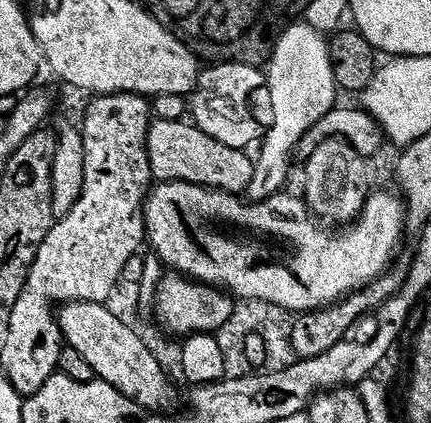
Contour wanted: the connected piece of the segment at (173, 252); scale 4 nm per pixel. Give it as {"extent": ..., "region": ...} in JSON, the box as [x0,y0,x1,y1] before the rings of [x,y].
{"extent":[142,181,404,315],"region":[[[163,181],[147,192],[142,207],[144,237],[154,248],[151,249],[153,256],[163,266],[191,279],[221,287],[235,298],[267,300],[294,315],[325,310],[335,301],[341,301],[347,293],[385,274],[403,240],[404,206],[397,192],[371,192],[361,205],[356,220],[339,228],[339,233],[330,233],[327,237],[322,234],[323,226],[312,216],[305,200],[286,192],[242,202],[241,196],[222,189],[210,189],[190,181]]]}

